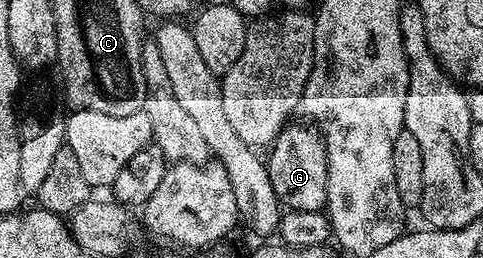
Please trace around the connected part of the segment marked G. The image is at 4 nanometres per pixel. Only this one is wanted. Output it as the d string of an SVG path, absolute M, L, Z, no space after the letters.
M288 123L270 146L265 160L269 171L269 183L273 183L273 191L277 191L277 199L284 210L317 211L327 204L327 152L325 143L318 129L310 123L295 125Z

